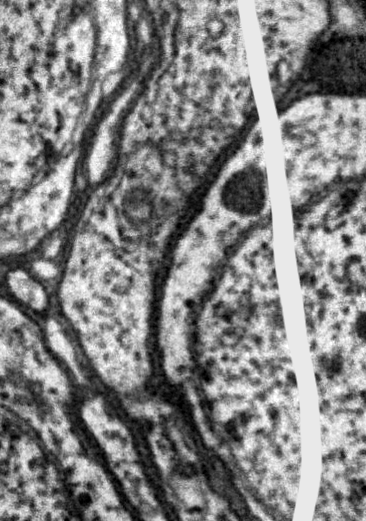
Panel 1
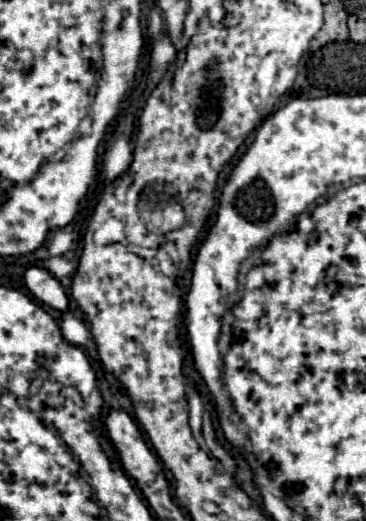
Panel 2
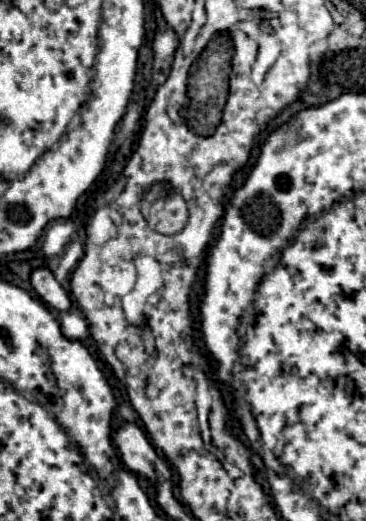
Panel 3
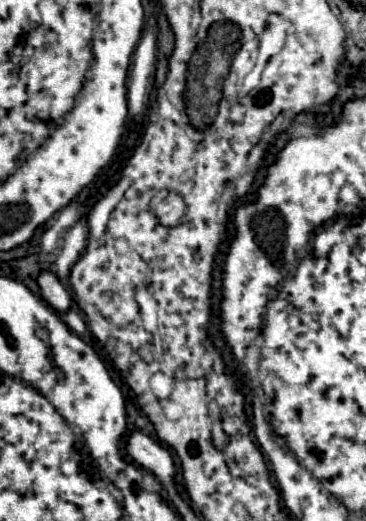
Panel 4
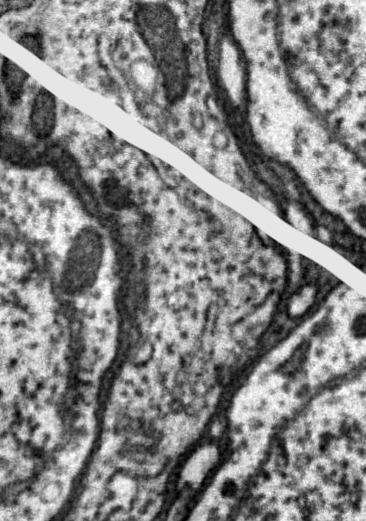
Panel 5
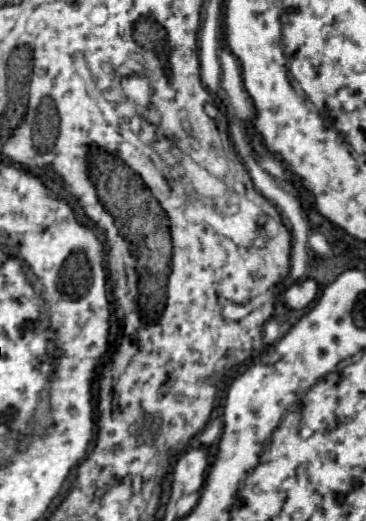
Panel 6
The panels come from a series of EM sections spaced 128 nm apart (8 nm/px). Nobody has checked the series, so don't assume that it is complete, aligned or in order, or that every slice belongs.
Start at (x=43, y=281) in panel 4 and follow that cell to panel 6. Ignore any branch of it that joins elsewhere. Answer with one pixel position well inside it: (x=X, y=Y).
(x=299, y=296)

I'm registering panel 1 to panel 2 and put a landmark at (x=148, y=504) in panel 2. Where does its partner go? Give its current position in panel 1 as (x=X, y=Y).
(x=134, y=504)

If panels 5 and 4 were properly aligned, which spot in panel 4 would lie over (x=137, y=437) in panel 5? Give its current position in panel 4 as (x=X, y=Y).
(x=223, y=430)

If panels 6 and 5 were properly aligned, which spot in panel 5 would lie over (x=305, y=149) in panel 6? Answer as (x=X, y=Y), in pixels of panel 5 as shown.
(x=309, y=143)

